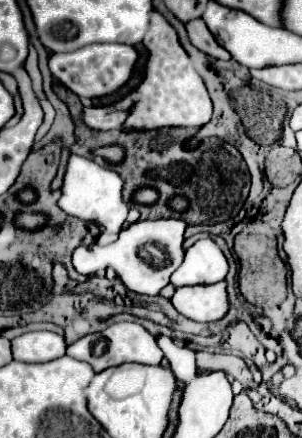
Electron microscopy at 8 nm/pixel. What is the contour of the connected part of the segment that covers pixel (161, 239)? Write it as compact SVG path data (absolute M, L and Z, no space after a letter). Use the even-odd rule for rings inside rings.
M159 219L159 221L137 221L133 225L129 225L127 229L121 231L119 239L113 245L107 247L99 247L99 245L91 245L91 247L77 247L77 251L73 253L73 267L77 273L81 275L95 275L99 269L105 267L113 267L115 273L121 277L121 281L125 283L127 289L135 291L135 293L143 293L143 295L159 295L159 291L169 285L171 275L177 271L177 267L183 263L185 259L185 249L183 249L183 233L185 233L187 223L181 219ZM147 243L155 243L159 247L165 247L165 251L169 253L171 263L167 267L159 267L155 269L153 265L149 265L141 255L139 249Z

